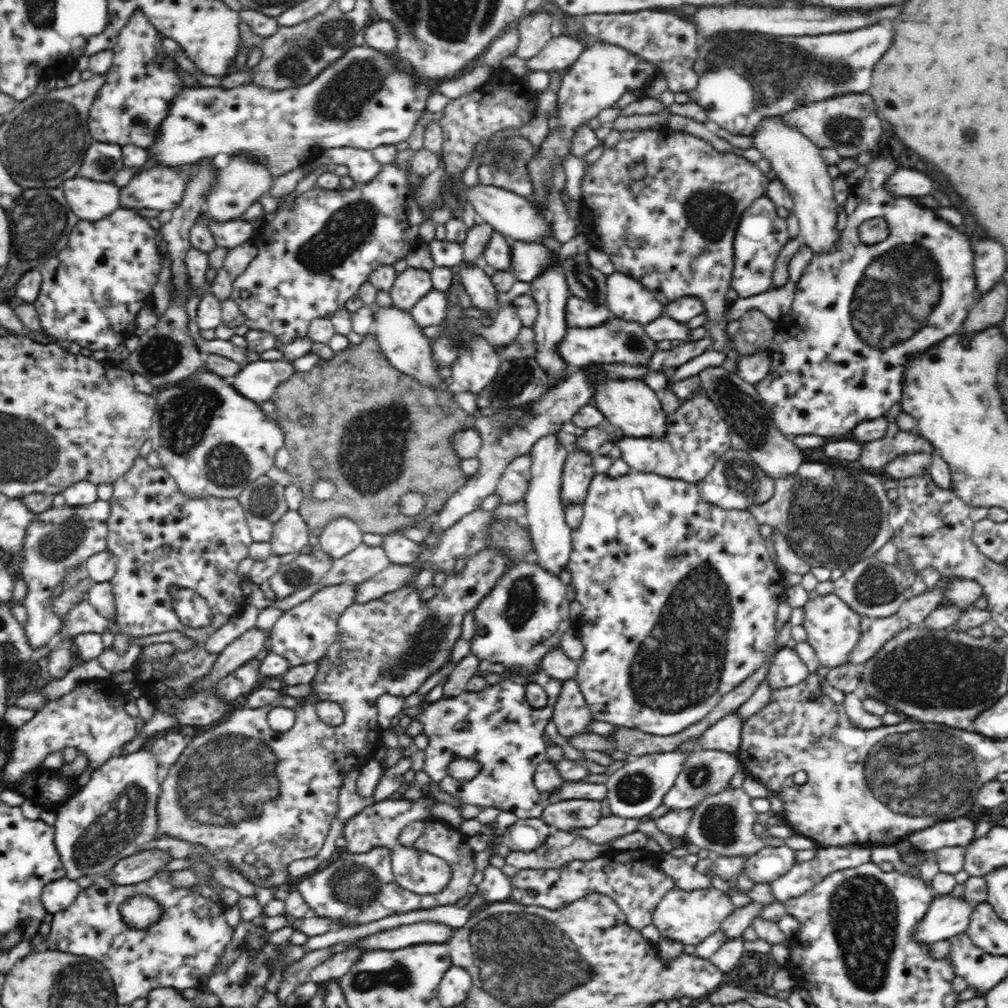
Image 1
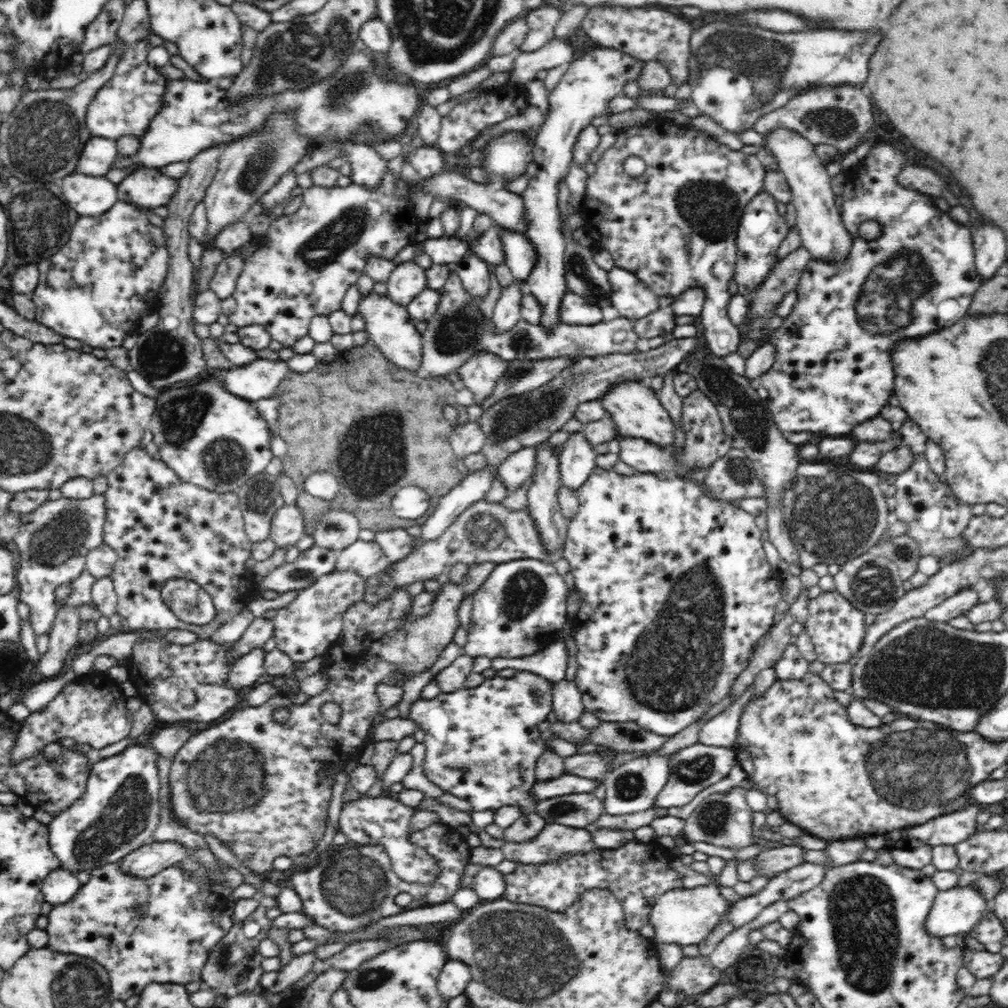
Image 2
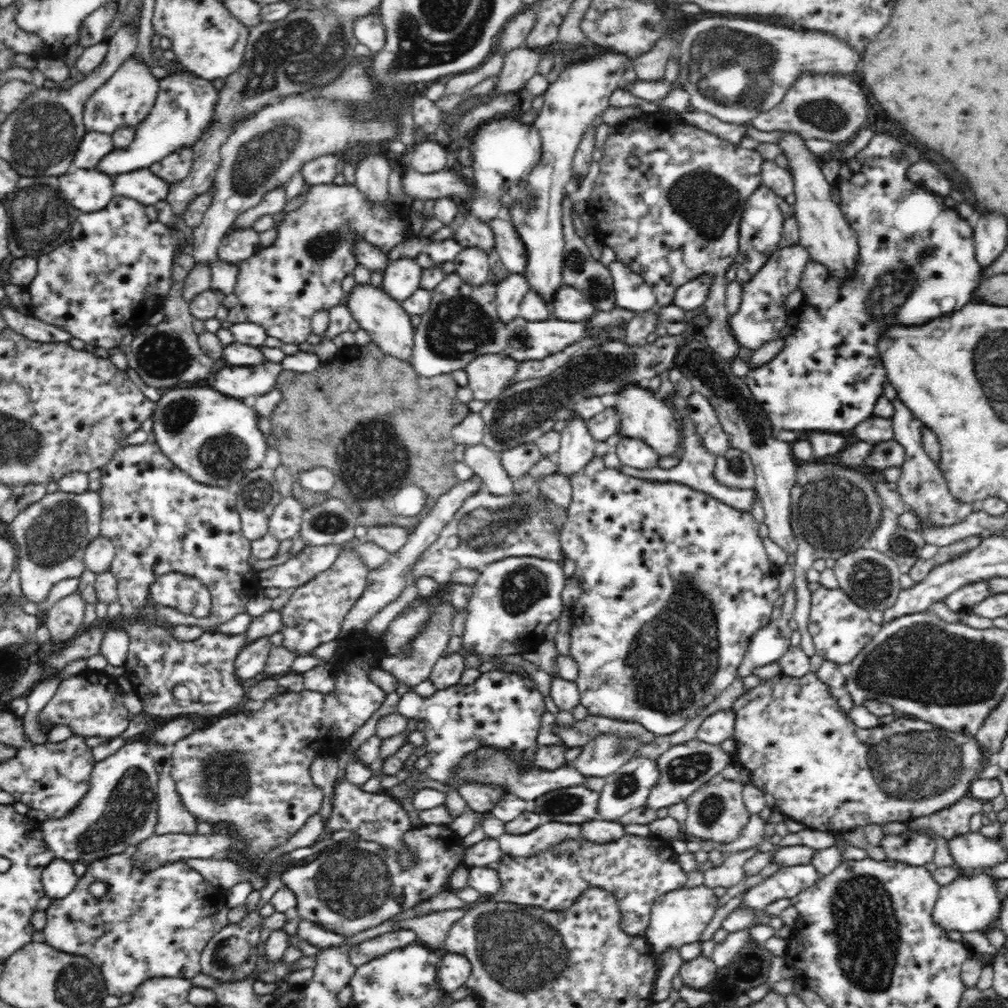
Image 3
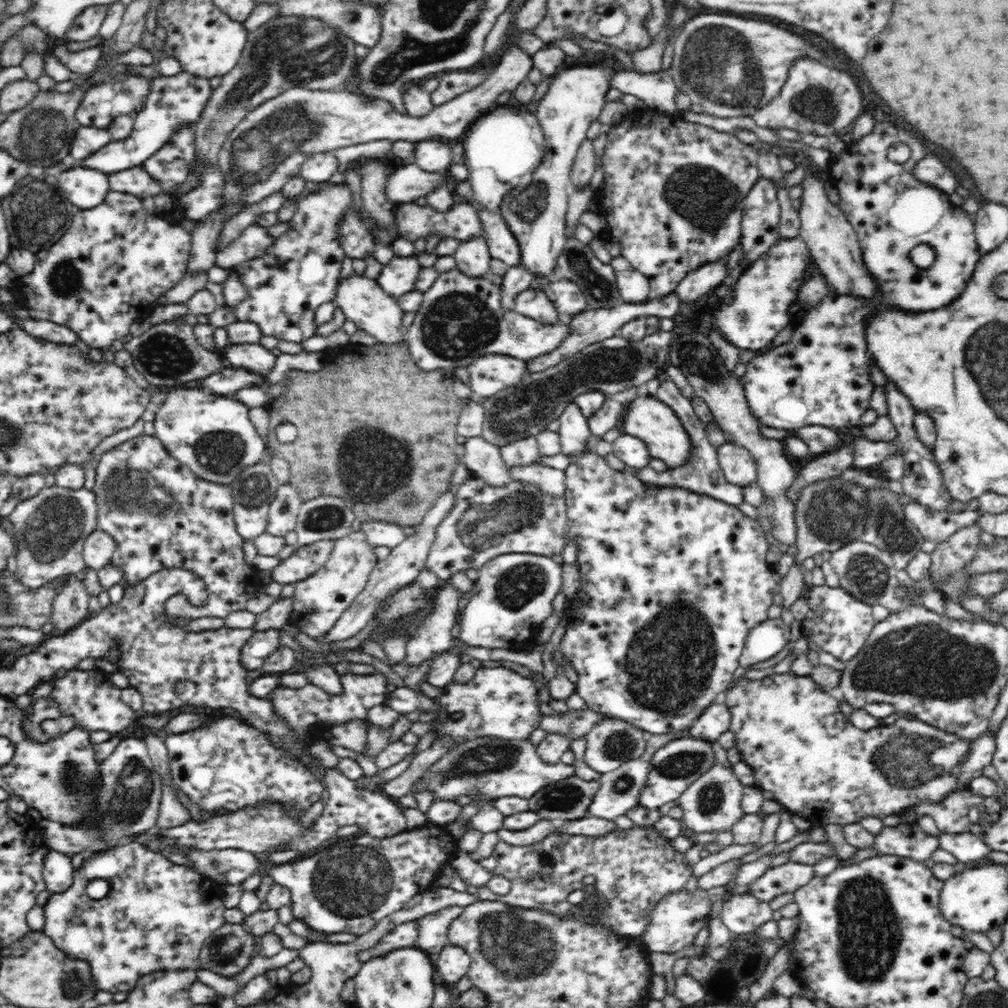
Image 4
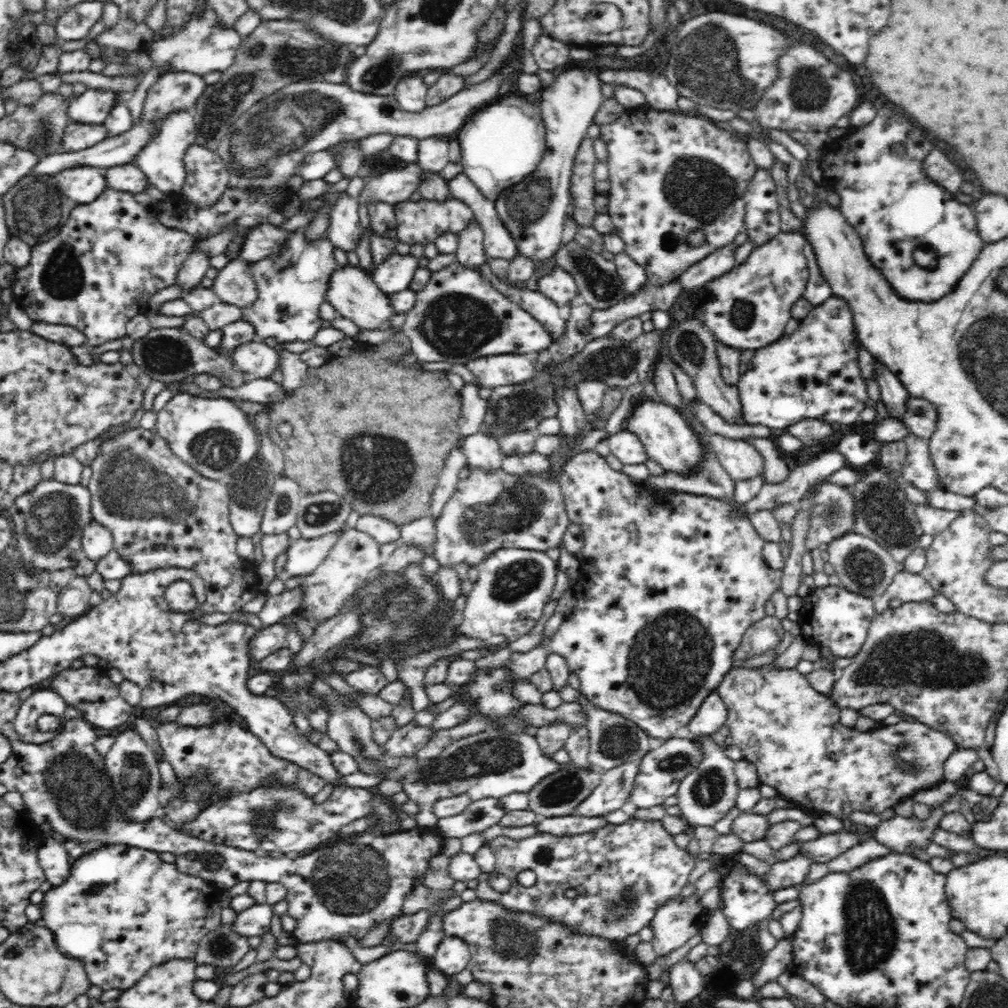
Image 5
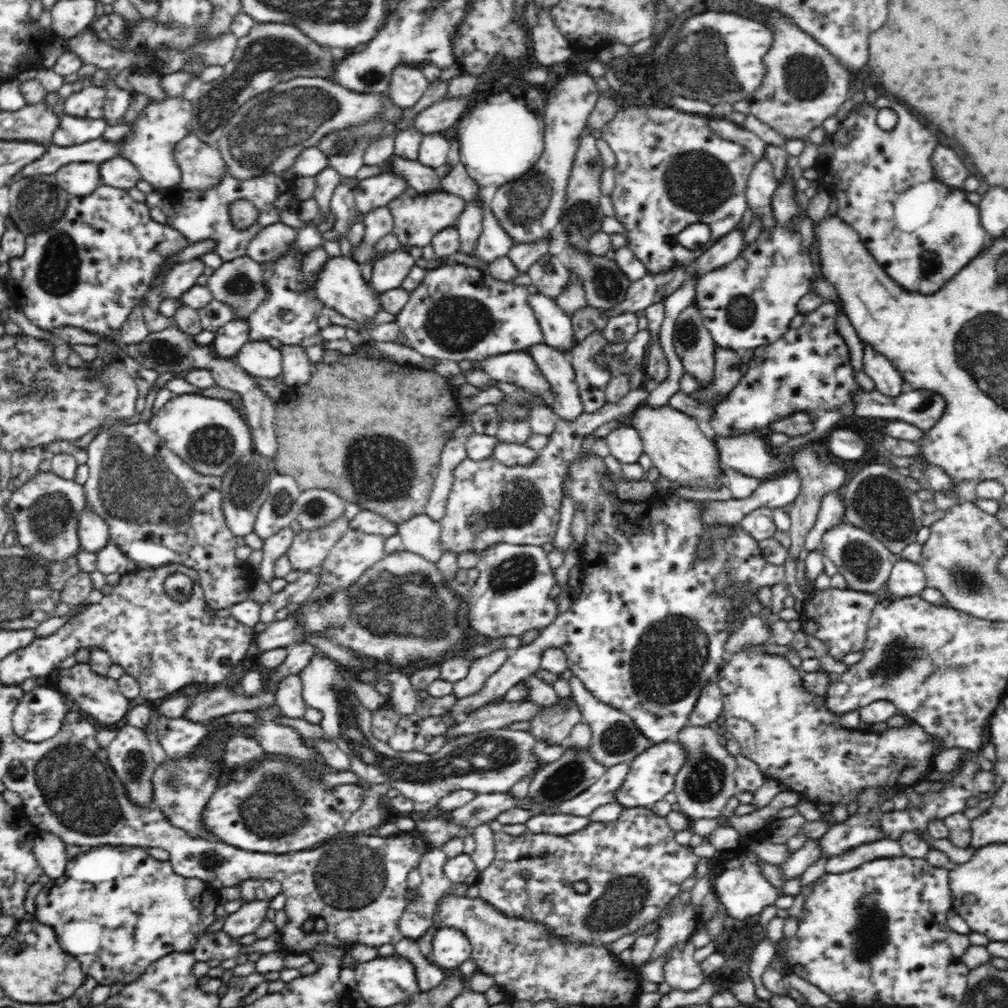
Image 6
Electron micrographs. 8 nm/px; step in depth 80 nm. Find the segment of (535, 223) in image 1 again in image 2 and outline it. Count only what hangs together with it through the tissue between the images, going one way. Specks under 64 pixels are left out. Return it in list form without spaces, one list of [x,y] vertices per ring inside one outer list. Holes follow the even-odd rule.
[[[440,172],[440,176],[430,177],[430,180],[424,180],[424,186],[426,190],[430,190],[430,196],[448,196],[449,198],[456,198],[460,202],[466,202],[468,206],[477,210],[479,214],[487,214],[494,225],[500,229],[506,229],[506,231],[512,231],[514,233],[524,234],[527,230],[527,222],[523,222],[523,202],[522,197],[515,192],[508,189],[490,189],[482,183],[474,182],[472,179],[466,180],[464,176],[456,174],[456,172]]]

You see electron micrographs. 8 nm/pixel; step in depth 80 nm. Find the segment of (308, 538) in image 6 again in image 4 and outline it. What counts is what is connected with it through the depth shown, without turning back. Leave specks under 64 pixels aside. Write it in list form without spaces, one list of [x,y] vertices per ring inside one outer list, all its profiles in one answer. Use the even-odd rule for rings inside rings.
[[[318,540],[305,546],[296,545],[292,555],[271,570],[272,582],[281,585],[301,582],[326,565],[333,550],[334,540]]]

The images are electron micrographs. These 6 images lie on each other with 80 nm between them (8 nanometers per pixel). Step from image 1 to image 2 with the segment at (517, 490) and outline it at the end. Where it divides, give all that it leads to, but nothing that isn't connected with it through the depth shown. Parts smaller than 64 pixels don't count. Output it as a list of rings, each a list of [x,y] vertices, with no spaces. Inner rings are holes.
[[[536,446],[520,448],[518,452],[510,454],[499,466],[499,479],[509,492],[514,492],[518,486],[522,486],[531,477],[536,462],[536,453]]]

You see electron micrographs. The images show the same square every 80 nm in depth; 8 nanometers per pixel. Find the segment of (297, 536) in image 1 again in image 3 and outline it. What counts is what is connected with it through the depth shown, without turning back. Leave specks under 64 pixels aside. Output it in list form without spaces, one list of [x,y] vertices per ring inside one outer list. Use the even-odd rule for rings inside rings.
[[[290,493],[290,498],[284,498],[269,512],[268,533],[279,542],[295,539],[300,530],[302,522],[303,506],[300,501]]]

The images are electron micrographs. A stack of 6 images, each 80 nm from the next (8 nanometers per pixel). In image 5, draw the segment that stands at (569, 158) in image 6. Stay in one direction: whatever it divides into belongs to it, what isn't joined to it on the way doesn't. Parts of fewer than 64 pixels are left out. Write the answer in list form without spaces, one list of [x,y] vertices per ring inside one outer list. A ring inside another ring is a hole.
[[[568,69],[557,75],[550,87],[542,90],[540,115],[542,115],[545,127],[545,154],[534,173],[531,173],[527,180],[502,190],[494,202],[498,216],[517,244],[518,252],[536,262],[538,267],[546,264],[548,258],[552,258],[562,246],[562,232],[567,212],[571,206],[570,184],[575,157],[581,142],[588,137],[588,128],[593,124],[594,116],[598,113],[604,100],[602,85],[603,82],[600,81],[597,71]]]

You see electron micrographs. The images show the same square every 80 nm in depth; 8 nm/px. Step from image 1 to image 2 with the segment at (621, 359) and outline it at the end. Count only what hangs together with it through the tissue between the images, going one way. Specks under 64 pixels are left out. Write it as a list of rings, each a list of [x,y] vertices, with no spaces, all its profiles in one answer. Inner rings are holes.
[[[456,271],[450,272],[446,284],[438,290],[440,302],[438,310],[426,320],[427,327],[422,335],[421,375],[425,377],[442,377],[456,373],[460,366],[472,355],[488,351],[498,355],[502,360],[538,360],[570,356],[571,362],[579,358],[606,356],[606,354],[630,354],[640,352],[638,334],[634,331],[633,320],[618,317],[610,321],[584,326],[582,324],[555,323],[546,327],[541,323],[530,324],[520,319],[512,330],[500,331],[494,326],[493,318],[486,319],[480,313],[482,298],[474,298],[462,284]]]

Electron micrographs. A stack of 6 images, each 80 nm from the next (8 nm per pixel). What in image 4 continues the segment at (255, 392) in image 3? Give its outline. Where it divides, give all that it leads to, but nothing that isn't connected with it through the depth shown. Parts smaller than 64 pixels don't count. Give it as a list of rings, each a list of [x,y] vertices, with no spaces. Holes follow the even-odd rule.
[[[229,365],[222,372],[208,376],[200,381],[204,390],[216,393],[217,395],[225,395],[226,397],[230,397],[230,394],[242,390],[244,386],[254,386],[254,384],[267,382],[265,376],[257,376],[256,373],[242,368],[234,369]]]

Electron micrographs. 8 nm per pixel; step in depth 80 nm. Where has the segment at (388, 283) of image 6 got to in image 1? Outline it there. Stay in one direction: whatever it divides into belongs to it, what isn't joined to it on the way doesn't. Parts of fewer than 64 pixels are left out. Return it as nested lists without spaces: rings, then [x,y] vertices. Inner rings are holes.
[[[407,266],[395,274],[390,288],[390,296],[394,306],[410,312],[412,306],[432,289],[430,271]]]

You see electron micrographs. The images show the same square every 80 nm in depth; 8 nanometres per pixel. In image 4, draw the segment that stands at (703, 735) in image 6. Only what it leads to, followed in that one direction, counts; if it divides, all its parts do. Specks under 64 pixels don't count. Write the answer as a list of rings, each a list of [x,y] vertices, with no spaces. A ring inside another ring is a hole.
[[[712,763],[710,767],[693,777],[692,781],[687,784],[686,790],[682,792],[682,796],[678,798],[680,808],[683,810],[681,821],[686,824],[686,828],[690,828],[695,833],[717,833],[723,830],[731,832],[732,826],[745,814],[740,807],[743,787],[738,777],[732,772],[732,766],[730,766],[730,770],[726,770],[720,764],[713,766]]]

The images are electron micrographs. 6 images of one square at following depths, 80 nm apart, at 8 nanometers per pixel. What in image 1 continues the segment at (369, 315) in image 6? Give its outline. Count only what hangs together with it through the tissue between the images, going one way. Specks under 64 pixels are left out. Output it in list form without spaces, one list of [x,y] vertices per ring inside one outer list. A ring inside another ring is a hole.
[[[380,308],[376,314],[371,312],[373,322],[373,336],[376,345],[381,349],[392,367],[403,374],[421,380],[424,385],[439,385],[445,381],[445,370],[438,371],[431,362],[430,339],[424,335],[422,327],[417,324],[409,311],[399,308]]]

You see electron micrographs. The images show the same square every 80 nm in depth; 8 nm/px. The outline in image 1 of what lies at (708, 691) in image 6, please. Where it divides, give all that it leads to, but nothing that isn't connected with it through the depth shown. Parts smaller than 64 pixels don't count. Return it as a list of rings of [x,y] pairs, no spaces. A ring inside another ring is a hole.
[[[738,711],[718,720],[704,734],[700,734],[697,746],[706,750],[724,750],[737,754],[741,742],[742,722]]]

